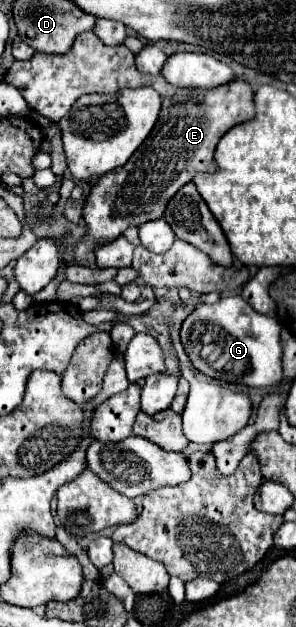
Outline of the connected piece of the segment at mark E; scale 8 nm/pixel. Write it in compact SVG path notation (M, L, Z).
M240 77L224 87L176 89L172 97L166 97L150 137L134 151L126 165L108 171L92 187L84 205L88 235L74 247L78 263L86 263L88 251L94 251L98 243L114 241L130 225L138 227L146 221L160 219L172 195L194 179L196 173L214 173L214 149L220 137L234 125L252 119L254 113L254 89Z

